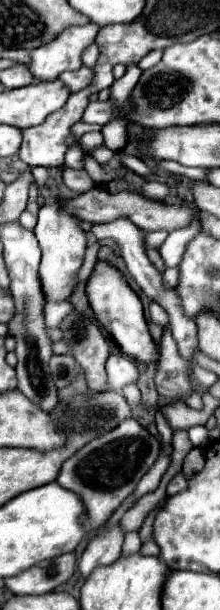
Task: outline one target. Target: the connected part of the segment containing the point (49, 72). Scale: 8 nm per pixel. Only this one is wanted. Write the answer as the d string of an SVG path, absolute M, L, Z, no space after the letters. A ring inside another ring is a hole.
M88 22L86 26L70 26L54 38L54 42L42 44L32 50L30 72L38 80L58 78L64 70L78 70L84 66L82 54L94 42L100 26Z

